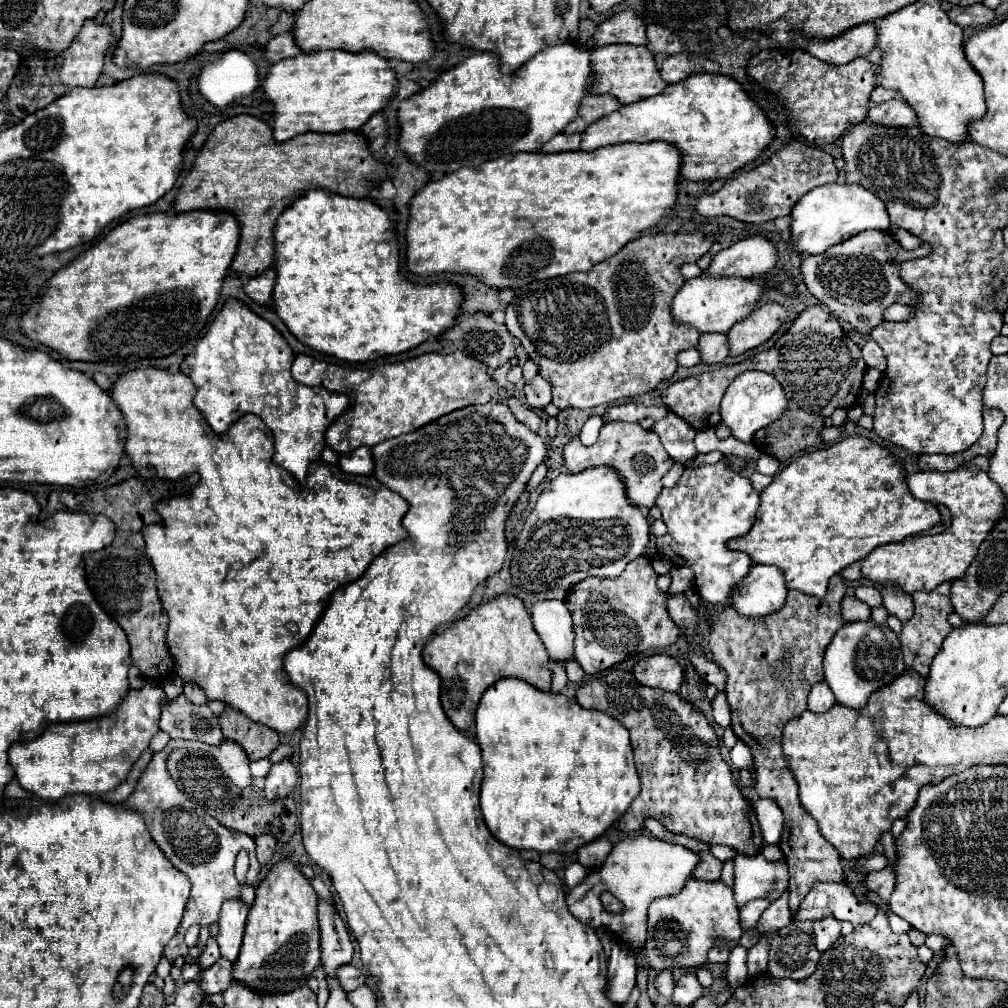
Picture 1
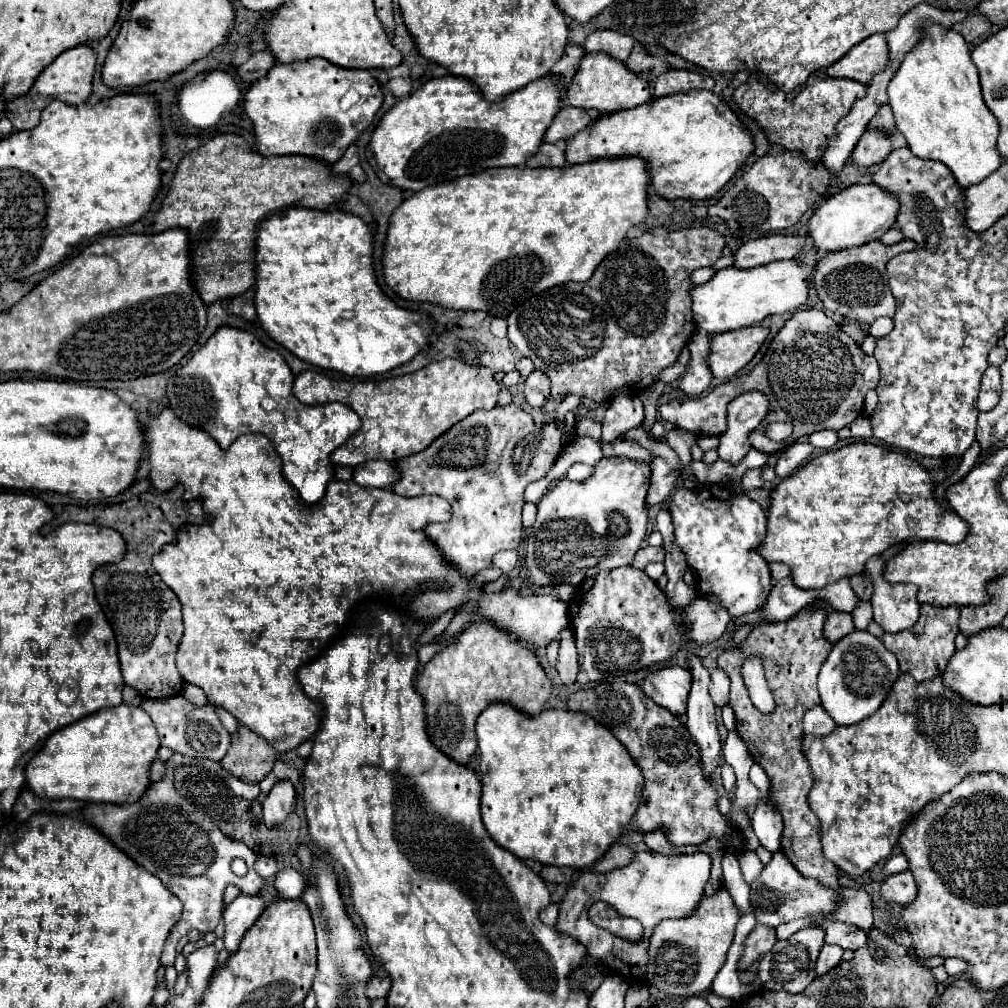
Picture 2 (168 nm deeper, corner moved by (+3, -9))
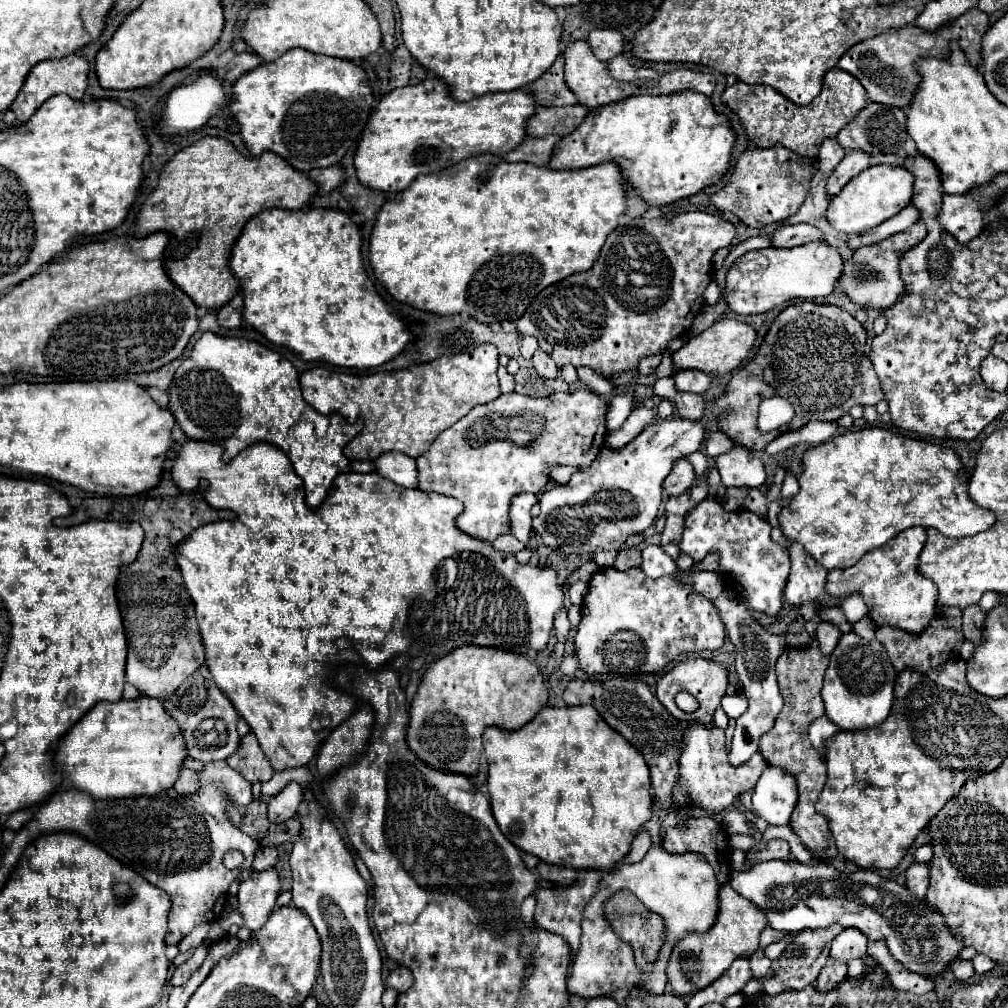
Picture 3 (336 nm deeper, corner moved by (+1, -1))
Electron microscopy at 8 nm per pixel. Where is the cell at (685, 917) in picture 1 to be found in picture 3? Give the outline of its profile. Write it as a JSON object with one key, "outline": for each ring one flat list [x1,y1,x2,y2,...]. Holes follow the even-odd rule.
{"outline":[[723,885,719,889,719,915,715,925,703,933,691,933,683,941,679,941,671,953,669,961,669,983,677,995,689,995,699,989,705,989,715,979,719,979,735,959,745,957,749,959,759,949,759,935,767,927,767,917,751,905,749,899,741,897,737,891,731,889,731,885]]}

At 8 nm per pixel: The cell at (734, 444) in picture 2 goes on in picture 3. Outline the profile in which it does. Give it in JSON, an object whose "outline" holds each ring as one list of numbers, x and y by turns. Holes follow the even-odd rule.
{"outline":[[735,445,729,453,723,453,717,461,717,471,727,487,761,487,765,483,765,469,761,461,753,461,753,451]]}

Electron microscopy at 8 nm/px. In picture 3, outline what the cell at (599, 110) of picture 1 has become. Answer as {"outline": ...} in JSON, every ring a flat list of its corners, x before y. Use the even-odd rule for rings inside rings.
{"outline":[[573,105,573,107,561,107,561,109,545,109,537,107,535,113,527,119,527,133,531,137,547,137,547,135,557,135,565,137,577,125,585,119,587,107,583,105]]}

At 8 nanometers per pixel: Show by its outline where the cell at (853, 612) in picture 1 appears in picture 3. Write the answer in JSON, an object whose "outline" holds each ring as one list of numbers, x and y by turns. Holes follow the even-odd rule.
{"outline":[[821,623,821,625,817,627,817,633,815,633,815,639,819,641,819,649,821,649,821,653,825,653,825,655,831,655,831,653,833,653,839,637,841,637,839,629,837,629,835,625,831,625,831,623]]}

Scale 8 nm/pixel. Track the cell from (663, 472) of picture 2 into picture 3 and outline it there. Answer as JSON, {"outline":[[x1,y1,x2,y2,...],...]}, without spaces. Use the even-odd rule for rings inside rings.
{"outline":[[681,459,675,463,673,471,669,473,669,477,665,479,663,483,663,489,669,493,669,495,681,495,685,493,689,487,693,487,697,481,697,475,693,471,693,465,687,461,687,459]]}

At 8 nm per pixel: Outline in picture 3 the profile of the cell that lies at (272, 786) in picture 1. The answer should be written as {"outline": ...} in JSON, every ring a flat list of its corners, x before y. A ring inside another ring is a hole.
{"outline":[[289,783,281,793,277,793,269,801,269,821,271,823,285,823,295,817,297,807,303,799,303,789,299,783]]}

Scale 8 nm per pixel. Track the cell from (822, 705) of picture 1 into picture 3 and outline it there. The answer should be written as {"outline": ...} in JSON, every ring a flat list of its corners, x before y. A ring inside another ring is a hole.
{"outline":[[819,717,819,719,813,721,811,727,809,727,811,745,813,745,821,755,825,755,825,741,827,741,829,737,833,737,837,731,839,731,839,727,833,725,833,721,829,721,827,717]]}

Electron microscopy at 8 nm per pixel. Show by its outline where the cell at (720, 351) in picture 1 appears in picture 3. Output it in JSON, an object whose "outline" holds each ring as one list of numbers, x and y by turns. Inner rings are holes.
{"outline":[[679,371,673,379,675,379,675,389,687,393,705,393,711,383,711,377,701,371]]}

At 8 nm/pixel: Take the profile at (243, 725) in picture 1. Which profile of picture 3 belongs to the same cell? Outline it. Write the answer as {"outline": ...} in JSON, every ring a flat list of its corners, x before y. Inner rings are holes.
{"outline":[[253,733,241,739,237,751,227,759,227,763,231,769,241,773,251,783,265,783,275,773]]}

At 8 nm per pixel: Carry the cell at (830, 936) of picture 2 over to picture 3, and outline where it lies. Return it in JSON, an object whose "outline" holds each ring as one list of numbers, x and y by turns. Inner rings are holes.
{"outline":[[845,929,839,937,835,937,831,947,831,957,841,963,849,963,851,959,863,959,867,955,867,939,859,929]]}

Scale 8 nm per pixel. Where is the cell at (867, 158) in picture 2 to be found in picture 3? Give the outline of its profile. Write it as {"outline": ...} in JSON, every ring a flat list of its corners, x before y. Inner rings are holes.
{"outline":[[855,149,855,151,849,151,849,155,843,157,843,161,833,169,833,173,829,175,827,179,827,185,825,185,825,193,827,197,835,197,841,193,843,185,853,179,855,175,859,175,863,169,867,169,871,165,869,161,869,155]]}

